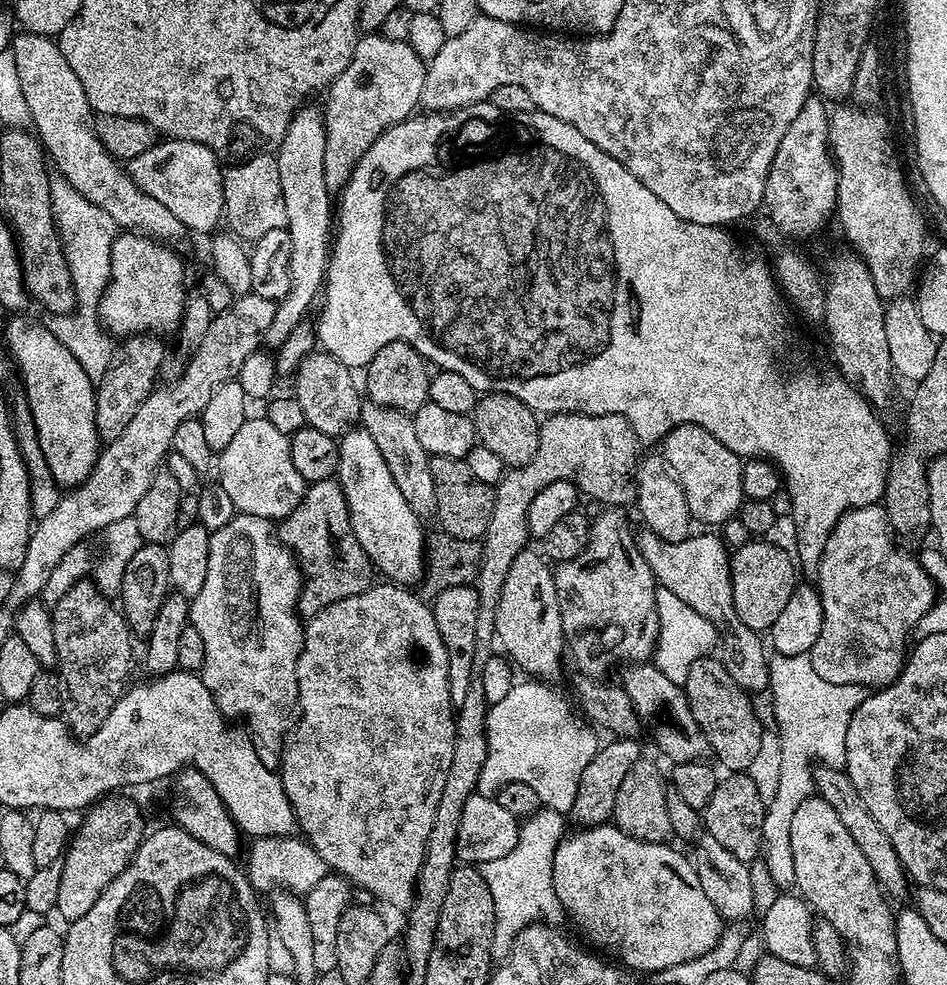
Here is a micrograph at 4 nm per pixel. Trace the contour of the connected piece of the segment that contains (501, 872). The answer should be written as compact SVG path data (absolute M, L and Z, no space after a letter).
M541 807L540 811L527 817L520 829L518 844L510 854L479 865L486 886L490 886L490 898L494 898L496 907L493 957L507 958L512 953L516 935L523 928L541 922L556 926L559 925L559 920L565 919L564 907L558 902L558 894L554 894L554 854L562 839L560 827L564 820L565 813Z

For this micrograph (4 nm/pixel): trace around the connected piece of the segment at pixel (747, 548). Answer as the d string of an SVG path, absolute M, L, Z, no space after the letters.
M764 538L749 539L747 544L735 549L730 556L734 610L745 626L750 626L750 630L761 634L767 633L774 622L778 622L778 614L782 614L790 594L794 594L798 586L797 565L793 557L788 557L778 545L767 544L768 542Z

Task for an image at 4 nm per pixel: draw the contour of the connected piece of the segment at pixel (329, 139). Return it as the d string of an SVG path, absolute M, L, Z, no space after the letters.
M381 34L361 35L360 41L358 41L356 49L354 50L354 58L350 58L350 66L346 66L346 70L342 70L342 74L338 74L338 78L334 78L334 82L328 85L326 89L328 101L322 104L322 111L324 114L324 125L326 126L326 186L329 192L336 194L345 189L354 174L354 170L358 166L358 162L363 158L363 155L370 150L370 146L374 146L376 139L378 139L387 128L408 119L409 116L413 115L413 113L421 107L422 86L426 82L426 60L425 57L420 57L411 47L415 48L408 40L395 40L394 38L386 37Z

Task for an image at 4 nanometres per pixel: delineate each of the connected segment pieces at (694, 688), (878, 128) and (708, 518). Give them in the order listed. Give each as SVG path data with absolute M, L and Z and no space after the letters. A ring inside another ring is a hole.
M709 654L703 656L694 666L690 666L690 674L686 674L686 682L682 685L686 698L690 702L690 714L694 714L694 722L702 726L702 734L706 734L706 742L711 755L716 755L715 763L721 769L733 772L747 772L750 762L758 754L758 745L762 743L765 725L760 725L756 712L752 709L749 693L742 691L738 682L730 678L723 659Z
M837 107L828 121L828 146L840 172L834 216L849 245L866 262L881 300L889 302L917 283L926 256L924 216L904 181L896 148L887 140L887 118L880 110L844 107Z
M679 424L664 435L662 455L668 468L686 494L693 521L723 526L727 520L739 513L746 497L742 490L741 457L734 454L710 430L700 424ZM664 448L664 449L663 449Z

